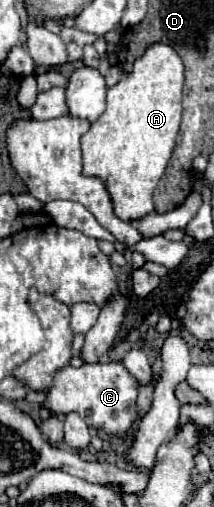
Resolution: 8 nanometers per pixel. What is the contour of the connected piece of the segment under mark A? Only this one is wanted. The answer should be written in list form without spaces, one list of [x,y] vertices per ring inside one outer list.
[[[153,43],[135,61],[131,73],[107,89],[107,109],[81,137],[83,173],[101,177],[111,193],[117,217],[125,221],[153,213],[153,191],[175,149],[181,121],[183,61],[171,45]]]

